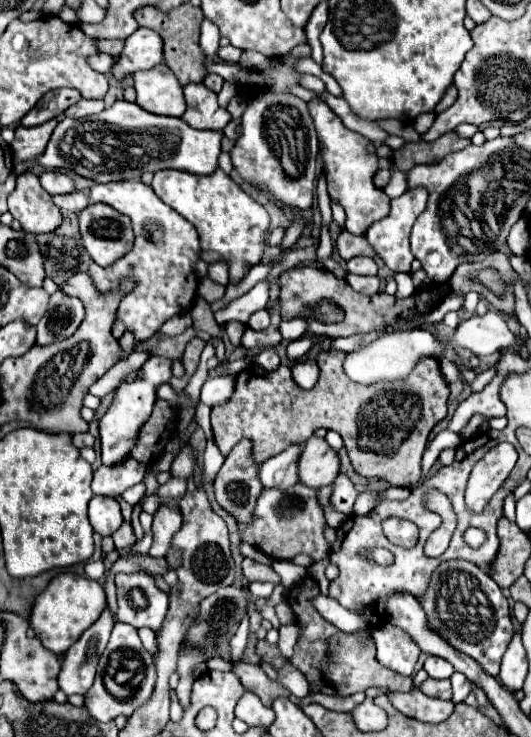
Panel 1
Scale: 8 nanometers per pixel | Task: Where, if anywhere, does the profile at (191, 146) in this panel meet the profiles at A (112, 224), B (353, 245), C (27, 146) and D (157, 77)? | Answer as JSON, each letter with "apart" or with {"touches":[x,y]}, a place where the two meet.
{"A":"apart","B":"apart","C":{"touches":[44,149]},"D":{"touches":[156,113]}}

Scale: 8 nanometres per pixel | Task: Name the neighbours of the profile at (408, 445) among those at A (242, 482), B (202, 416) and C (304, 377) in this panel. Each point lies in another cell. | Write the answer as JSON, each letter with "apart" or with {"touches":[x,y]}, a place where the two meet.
{"A":{"touches":[250,450]},"B":{"touches":[210,423]},"C":{"touches":[296,381]}}

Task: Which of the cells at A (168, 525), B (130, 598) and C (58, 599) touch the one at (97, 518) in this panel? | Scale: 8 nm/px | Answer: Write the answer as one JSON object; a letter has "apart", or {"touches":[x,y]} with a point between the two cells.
{"A":"apart","B":"apart","C":"apart"}

